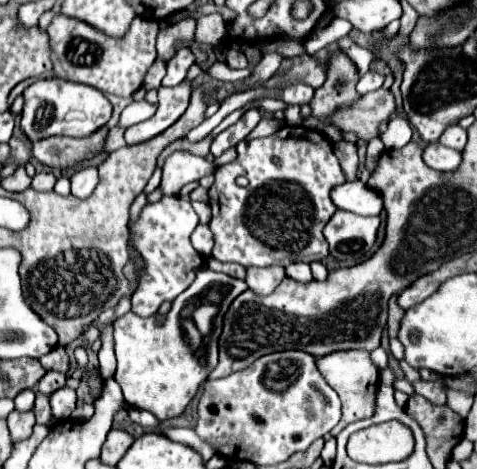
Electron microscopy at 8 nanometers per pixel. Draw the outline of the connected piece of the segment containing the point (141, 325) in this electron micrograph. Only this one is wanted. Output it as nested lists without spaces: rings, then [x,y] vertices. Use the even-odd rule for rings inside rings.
[[[199,270],[193,284],[173,302],[173,308],[167,314],[151,314],[147,318],[127,312],[125,316],[113,322],[115,328],[115,355],[117,367],[115,380],[121,386],[127,404],[153,412],[159,420],[181,416],[187,404],[197,394],[199,386],[207,380],[211,370],[217,366],[217,338],[221,334],[221,320],[229,304],[247,290],[247,284],[235,280],[227,274],[217,274],[213,270]],[[211,292],[221,294],[219,312],[213,318],[213,328],[209,336],[201,336],[193,342],[185,324],[191,320],[191,314],[209,300]]]

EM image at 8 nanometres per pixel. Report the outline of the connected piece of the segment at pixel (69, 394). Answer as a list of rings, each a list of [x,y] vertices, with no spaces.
[[[61,388],[57,392],[51,394],[51,410],[53,410],[53,416],[55,418],[69,418],[71,412],[75,410],[75,402],[77,402],[77,396],[75,396],[75,390],[73,388]]]

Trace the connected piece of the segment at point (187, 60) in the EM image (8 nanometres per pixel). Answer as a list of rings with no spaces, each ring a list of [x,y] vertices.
[[[177,52],[169,62],[167,62],[167,74],[163,78],[163,86],[177,86],[185,80],[189,66],[195,62],[191,58],[191,52]]]

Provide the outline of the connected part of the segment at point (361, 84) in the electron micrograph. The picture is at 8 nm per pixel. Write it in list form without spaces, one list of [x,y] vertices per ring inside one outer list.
[[[369,70],[369,72],[357,82],[357,92],[363,96],[363,94],[367,94],[367,92],[373,92],[373,90],[381,88],[381,84],[383,84],[383,76]]]

